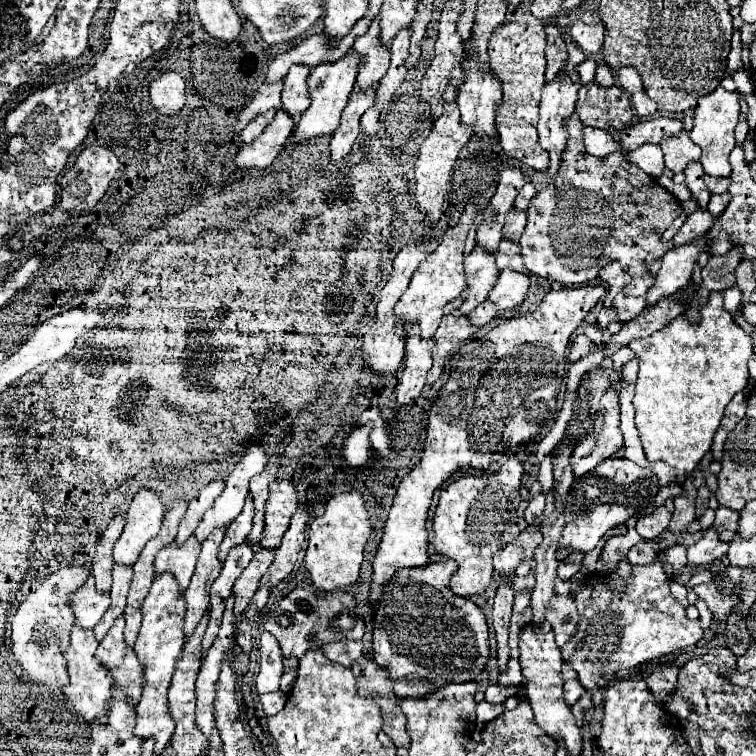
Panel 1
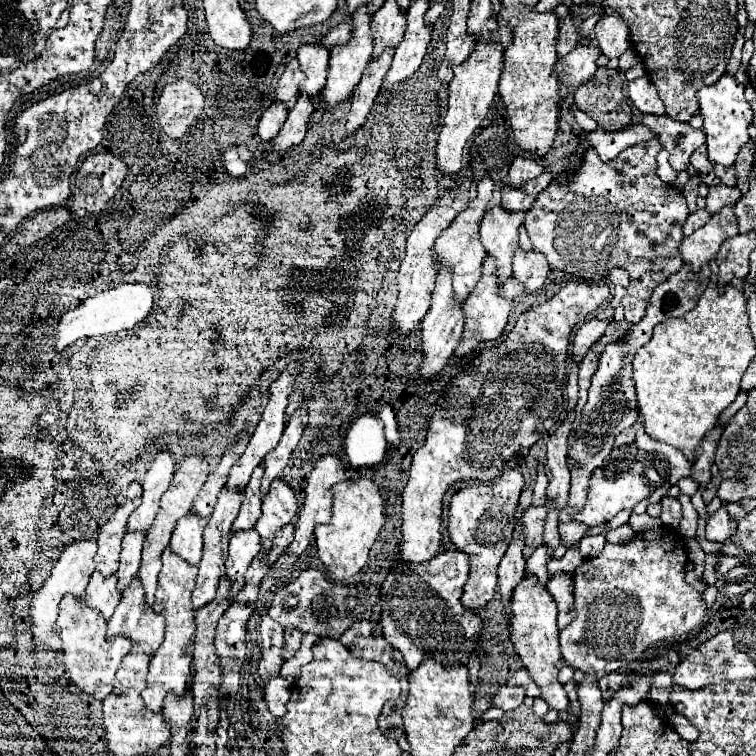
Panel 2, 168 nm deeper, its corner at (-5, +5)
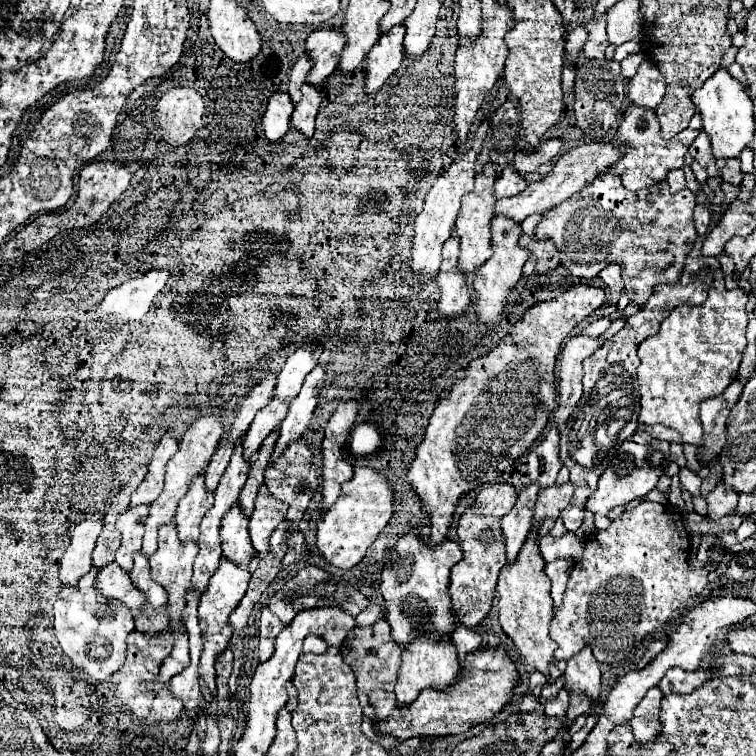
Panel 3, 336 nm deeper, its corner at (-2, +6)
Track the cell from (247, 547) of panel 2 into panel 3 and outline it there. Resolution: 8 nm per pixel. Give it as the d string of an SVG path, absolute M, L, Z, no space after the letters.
M234 503L232 509L226 513L226 517L222 519L220 541L222 541L224 557L230 559L232 563L246 565L250 563L250 559L258 557L258 553L252 549L252 543L250 543L248 517L242 515L238 503Z

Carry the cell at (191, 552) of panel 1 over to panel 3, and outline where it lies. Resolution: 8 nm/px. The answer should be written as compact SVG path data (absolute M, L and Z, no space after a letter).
M198 475L194 479L194 483L190 485L188 493L180 499L178 503L178 511L174 517L176 529L178 529L178 537L184 541L198 541L198 525L202 521L202 517L206 515L206 511L212 507L214 497L212 493L206 491L204 487L204 477Z

